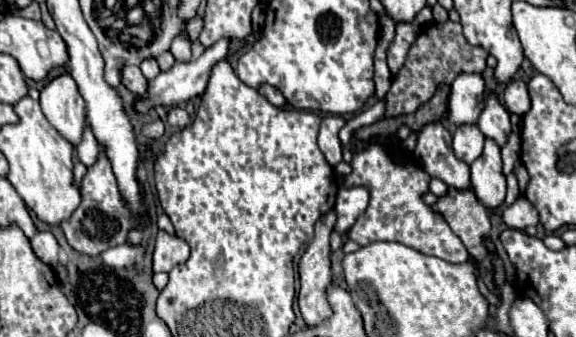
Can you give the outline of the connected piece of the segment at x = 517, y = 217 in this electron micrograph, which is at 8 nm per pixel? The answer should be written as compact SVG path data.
M518 196L518 200L514 204L504 206L502 220L508 228L524 230L526 226L536 226L538 224L538 214L536 214L534 206L530 210L524 210L524 196Z

